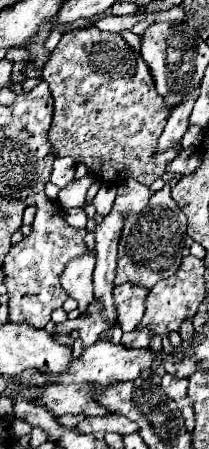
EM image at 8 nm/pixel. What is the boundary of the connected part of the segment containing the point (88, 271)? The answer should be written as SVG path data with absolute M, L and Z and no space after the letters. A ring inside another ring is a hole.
M86 251L82 257L74 257L64 273L62 273L62 289L78 303L78 311L82 313L86 305L94 299L92 293L92 271L94 271L96 257Z

